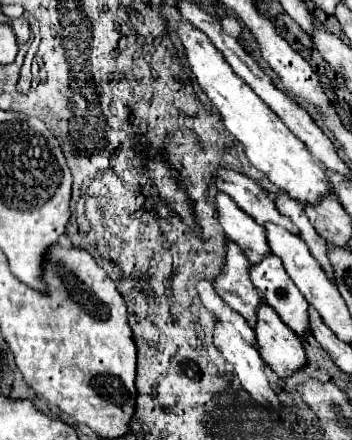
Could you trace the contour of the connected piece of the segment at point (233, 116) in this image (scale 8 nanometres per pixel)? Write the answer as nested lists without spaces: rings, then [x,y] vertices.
[[[178,22],[176,36],[184,46],[196,82],[200,84],[212,106],[220,112],[226,130],[244,146],[250,164],[264,172],[278,190],[284,190],[300,202],[314,202],[320,200],[320,194],[330,192],[322,164],[312,158],[308,148],[304,148],[304,142],[292,136],[284,122],[254,94],[254,90],[232,72],[230,64],[216,50],[210,38],[190,22]]]

